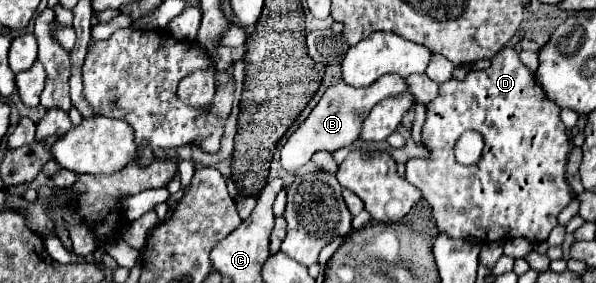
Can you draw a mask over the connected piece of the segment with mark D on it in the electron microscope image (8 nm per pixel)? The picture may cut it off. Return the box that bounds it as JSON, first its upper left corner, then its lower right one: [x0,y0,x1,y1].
[406,47,574,243]

